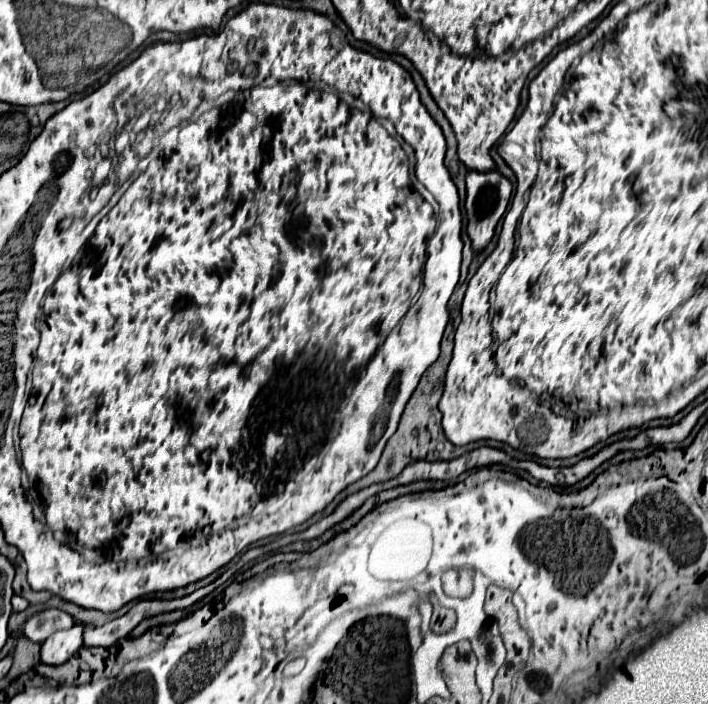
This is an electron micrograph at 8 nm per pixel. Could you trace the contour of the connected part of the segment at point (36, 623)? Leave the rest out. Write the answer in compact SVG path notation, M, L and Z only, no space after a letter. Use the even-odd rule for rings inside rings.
M46 609L46 611L40 611L36 615L32 615L26 625L24 625L24 633L28 635L28 639L32 641L38 641L42 643L44 639L48 639L52 633L56 633L58 629L64 629L64 627L70 627L74 621L68 613L60 611L60 609Z

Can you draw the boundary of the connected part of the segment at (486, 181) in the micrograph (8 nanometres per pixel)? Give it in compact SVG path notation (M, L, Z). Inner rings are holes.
M468 169L466 173L466 221L468 221L468 235L472 239L472 247L478 251L486 247L486 243L494 235L494 227L500 221L500 217L506 213L506 207L510 203L512 195L512 185L510 181L500 175L498 171L472 171Z

